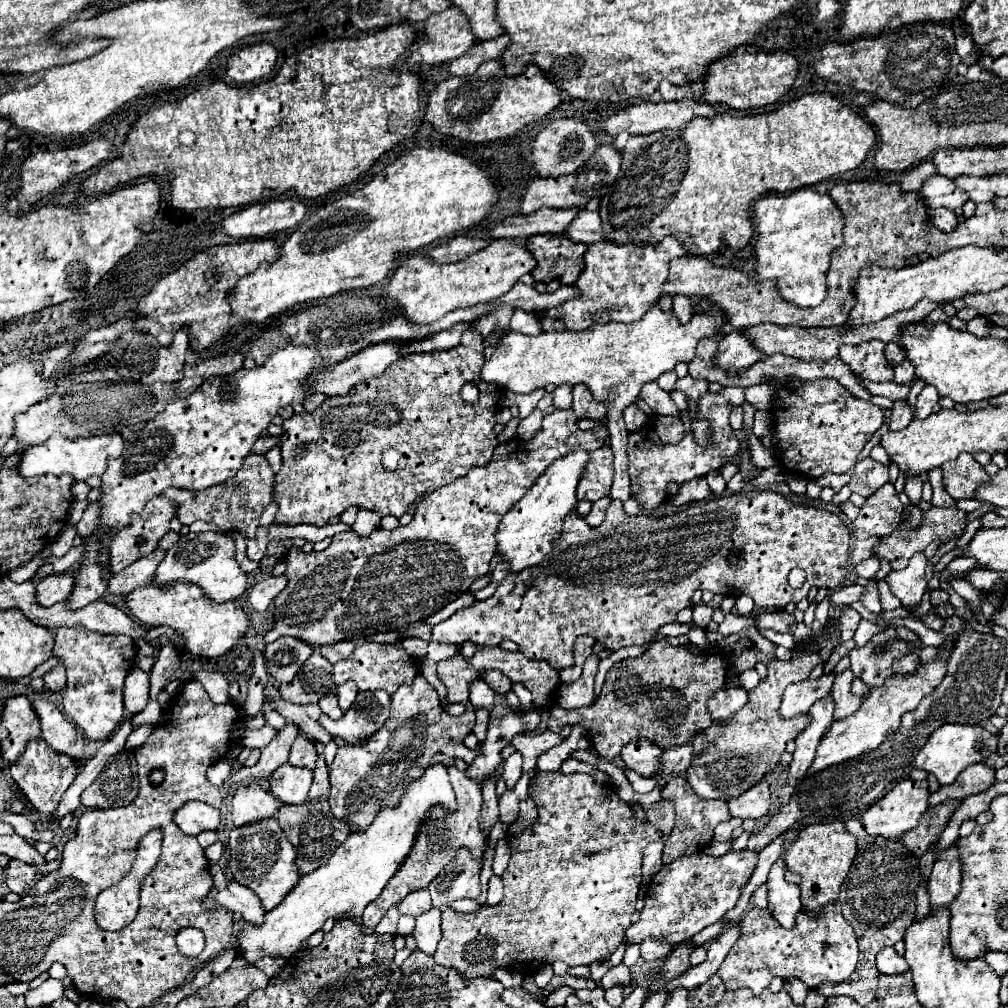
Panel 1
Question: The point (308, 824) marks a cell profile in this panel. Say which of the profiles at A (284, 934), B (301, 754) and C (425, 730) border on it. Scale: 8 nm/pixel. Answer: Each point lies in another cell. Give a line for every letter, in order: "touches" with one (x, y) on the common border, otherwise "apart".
A: touches (328, 859)
B: apart
C: touches (337, 817)

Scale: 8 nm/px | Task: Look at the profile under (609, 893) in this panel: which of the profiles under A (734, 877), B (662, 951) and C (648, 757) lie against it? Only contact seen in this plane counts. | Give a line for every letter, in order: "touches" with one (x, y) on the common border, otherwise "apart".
A: touches (626, 931)
B: apart
C: apart

